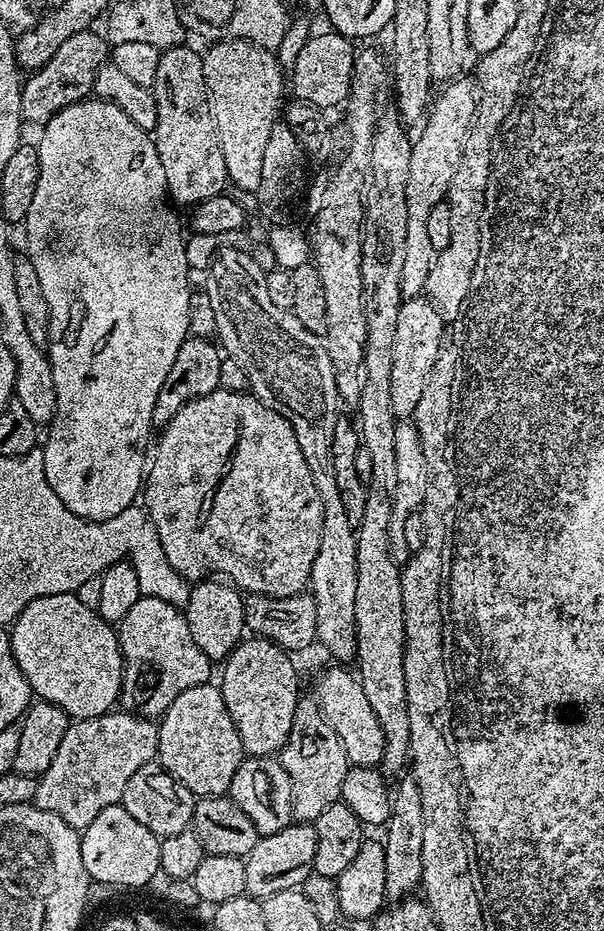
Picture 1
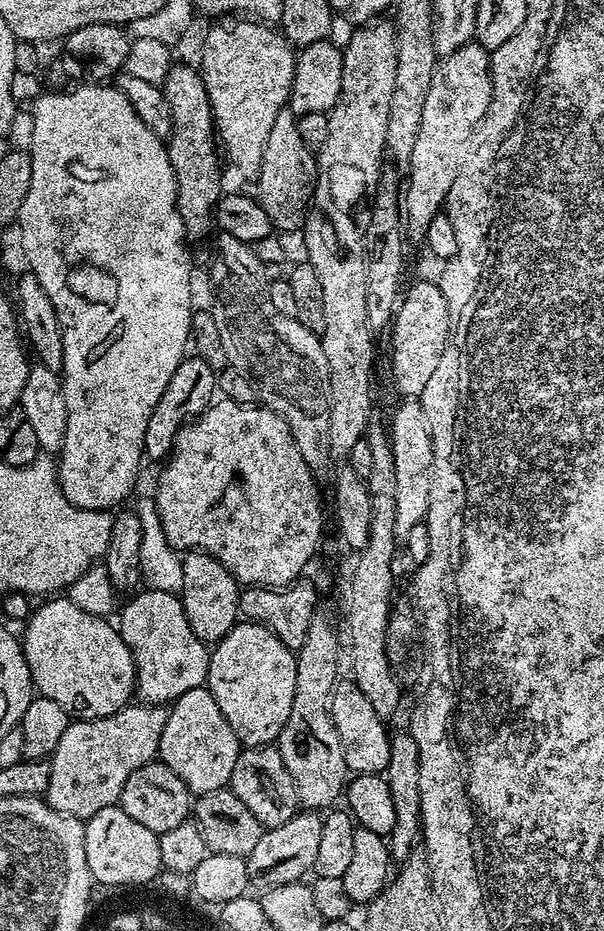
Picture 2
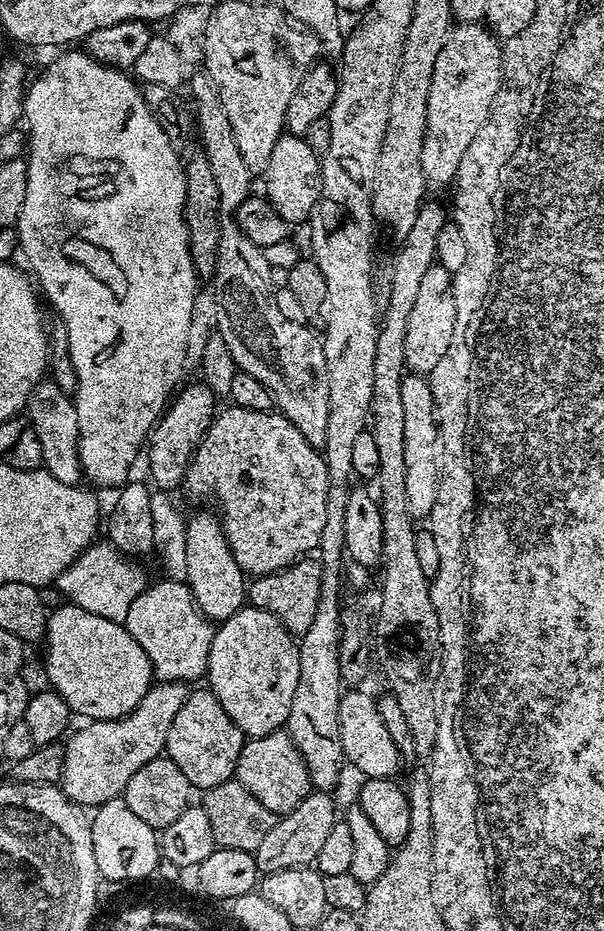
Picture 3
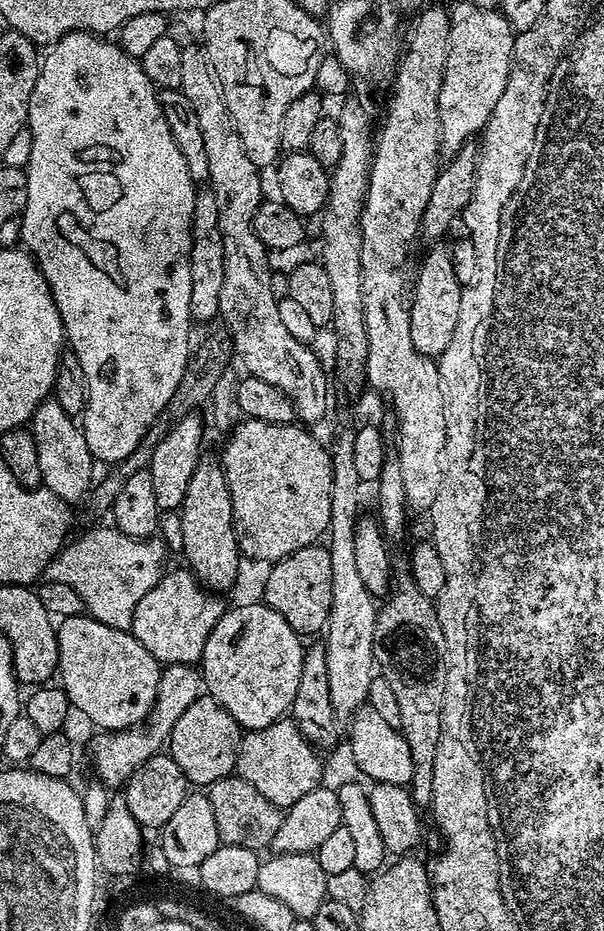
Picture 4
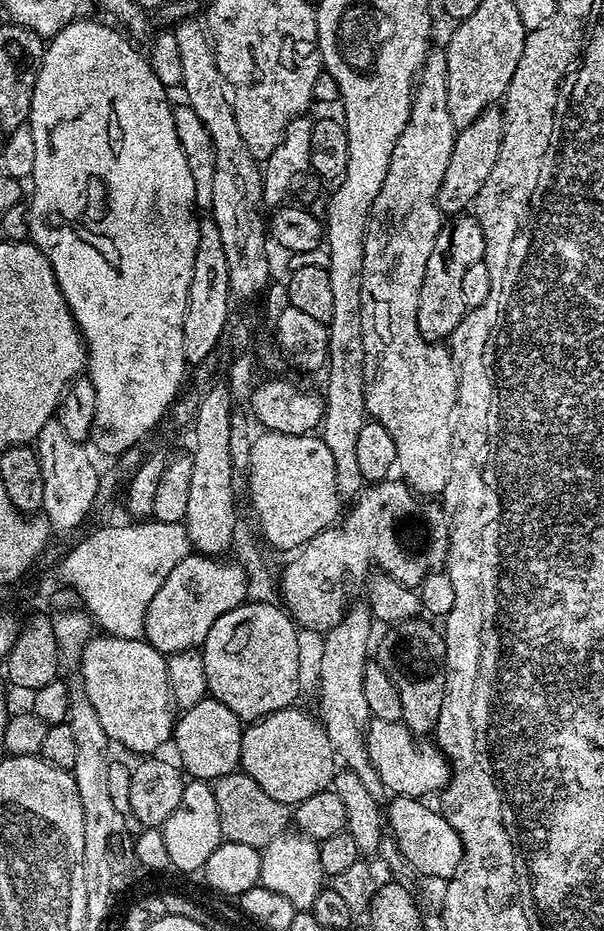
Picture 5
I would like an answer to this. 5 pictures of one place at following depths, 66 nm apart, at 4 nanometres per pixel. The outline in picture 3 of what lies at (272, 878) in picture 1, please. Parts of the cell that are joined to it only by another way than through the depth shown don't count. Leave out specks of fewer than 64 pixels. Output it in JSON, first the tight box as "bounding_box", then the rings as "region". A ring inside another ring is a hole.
{"bounding_box":[255,790,338,874],"region":[[[324,790],[309,791],[308,796],[294,806],[285,816],[279,817],[276,825],[262,838],[258,850],[255,852],[257,873],[267,874],[278,870],[291,868],[306,868],[315,865],[318,853],[326,842],[330,830],[338,823],[336,804],[331,800],[329,793]]]}

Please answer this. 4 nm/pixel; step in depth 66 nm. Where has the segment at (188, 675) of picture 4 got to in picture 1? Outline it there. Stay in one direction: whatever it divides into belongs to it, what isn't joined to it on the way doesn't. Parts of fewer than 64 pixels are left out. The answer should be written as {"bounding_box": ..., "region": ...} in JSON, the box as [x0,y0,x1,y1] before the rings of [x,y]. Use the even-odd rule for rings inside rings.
{"bounding_box":[35,710,159,829],"region":[[[123,710],[85,720],[73,719],[62,746],[58,746],[58,754],[54,754],[54,762],[36,781],[35,807],[58,814],[62,822],[74,829],[88,828],[106,806],[120,804],[134,770],[153,763],[159,733],[151,719]]]}

